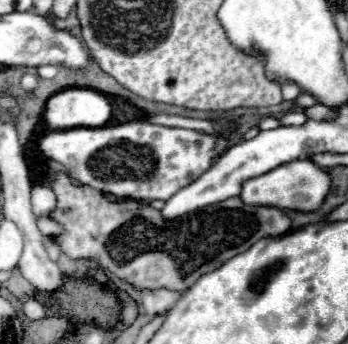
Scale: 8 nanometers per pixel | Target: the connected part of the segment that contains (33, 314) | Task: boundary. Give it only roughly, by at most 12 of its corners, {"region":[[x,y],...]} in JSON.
{"region":[[36,300],[24,302],[30,320],[46,318],[46,308]]}

